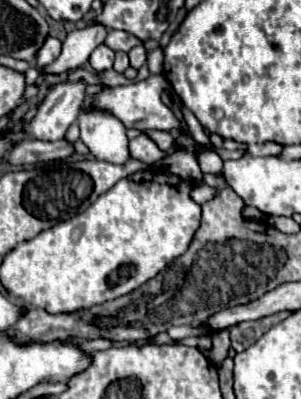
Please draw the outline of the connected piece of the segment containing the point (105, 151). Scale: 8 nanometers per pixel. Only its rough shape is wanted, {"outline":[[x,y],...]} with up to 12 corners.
{"outline":[[81,108],[81,140],[97,160],[123,164],[129,140],[117,116]]}

